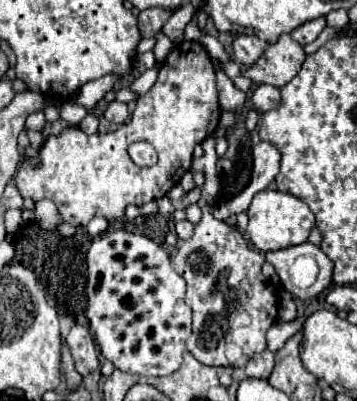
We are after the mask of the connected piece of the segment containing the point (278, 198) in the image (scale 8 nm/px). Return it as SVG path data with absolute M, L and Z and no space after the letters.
M263 190L255 194L251 206L249 206L249 224L247 232L253 242L253 246L259 252L271 252L271 250L281 250L289 248L295 244L303 244L309 236L309 232L315 226L315 216L309 210L309 206L295 198L293 194L279 192L279 190Z

